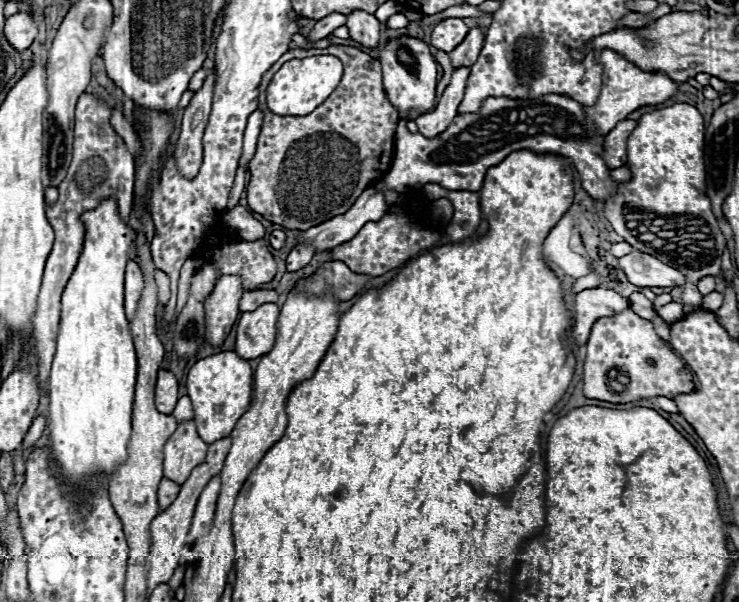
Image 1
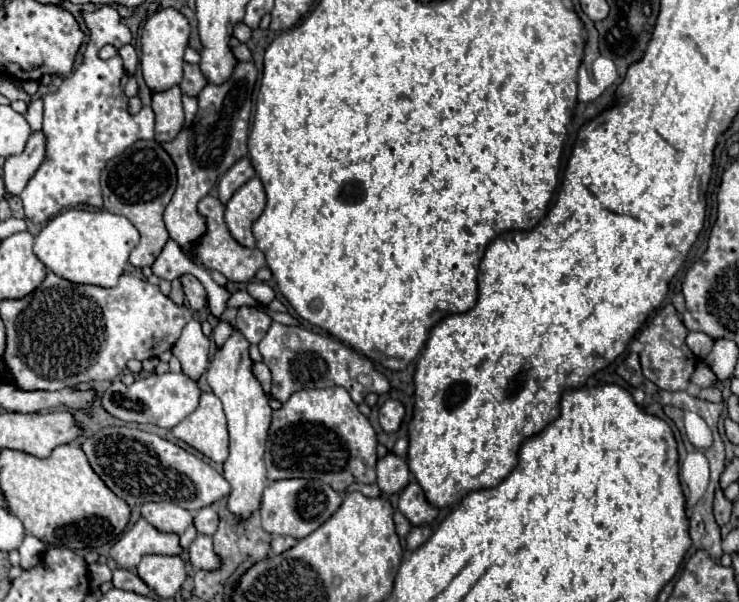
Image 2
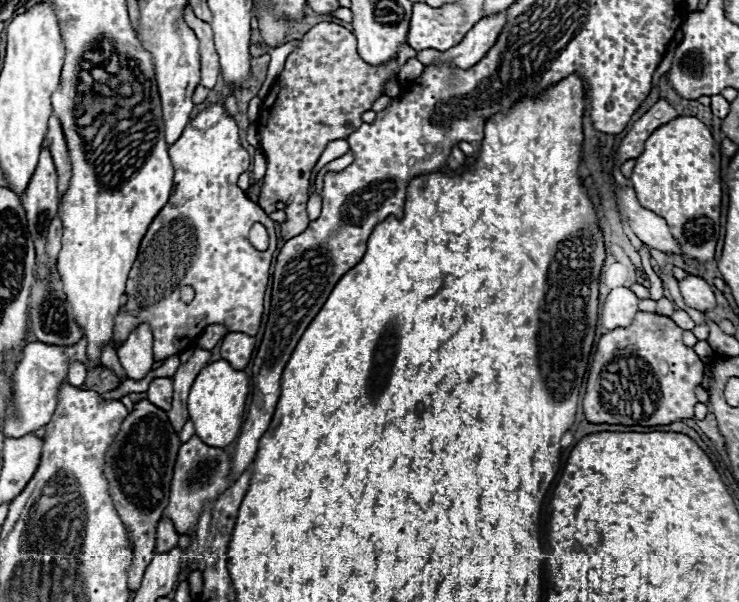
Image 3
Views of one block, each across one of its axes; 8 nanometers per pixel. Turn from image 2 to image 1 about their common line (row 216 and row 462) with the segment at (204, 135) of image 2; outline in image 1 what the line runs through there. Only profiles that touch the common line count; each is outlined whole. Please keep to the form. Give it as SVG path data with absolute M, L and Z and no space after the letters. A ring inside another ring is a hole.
M192 420L178 424L164 446L164 476L182 484L190 472L206 458L208 444L198 436Z

